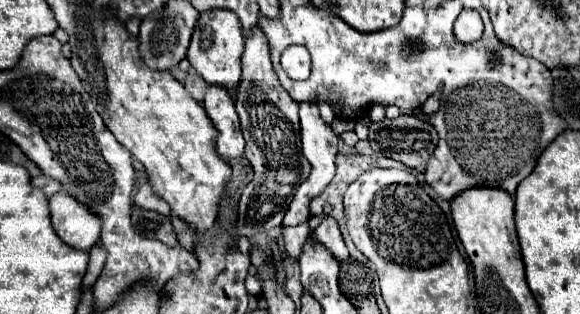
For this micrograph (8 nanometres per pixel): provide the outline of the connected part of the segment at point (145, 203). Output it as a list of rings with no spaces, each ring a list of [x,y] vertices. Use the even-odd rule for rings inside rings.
[[[144,182],[144,184],[140,186],[140,190],[138,190],[136,196],[134,196],[134,202],[136,202],[140,208],[160,212],[160,214],[166,216],[166,218],[170,216],[170,206],[166,206],[166,202],[162,202],[162,198],[158,198],[158,196],[152,194],[148,182]]]

